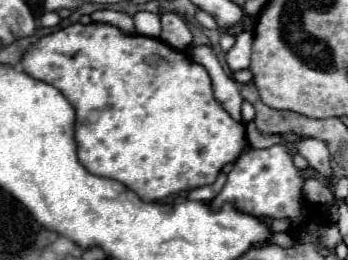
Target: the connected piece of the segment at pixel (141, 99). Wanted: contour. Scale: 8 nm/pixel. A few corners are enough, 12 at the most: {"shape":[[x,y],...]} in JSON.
{"shape":[[112,24],[20,66],[80,164],[156,202],[248,144],[186,52]]}

